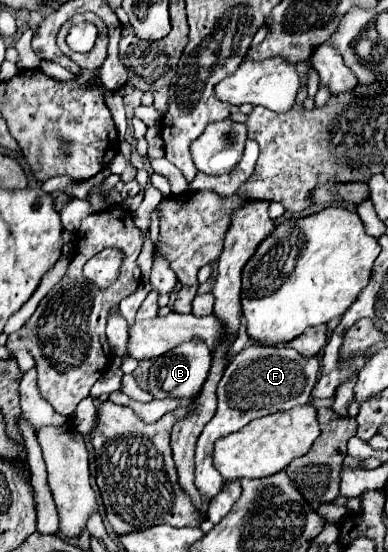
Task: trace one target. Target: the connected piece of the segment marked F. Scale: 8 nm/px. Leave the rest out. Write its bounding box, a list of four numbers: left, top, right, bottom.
[195,346,319,500]

